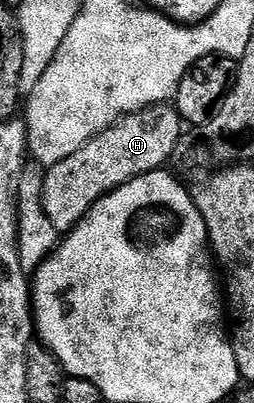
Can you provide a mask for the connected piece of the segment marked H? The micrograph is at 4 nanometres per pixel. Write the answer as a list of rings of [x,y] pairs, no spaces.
[[[169,103],[154,104],[117,120],[112,127],[92,138],[76,154],[45,169],[43,210],[60,234],[71,232],[100,198],[124,186],[132,178],[159,171],[169,160],[184,135],[184,121]]]

